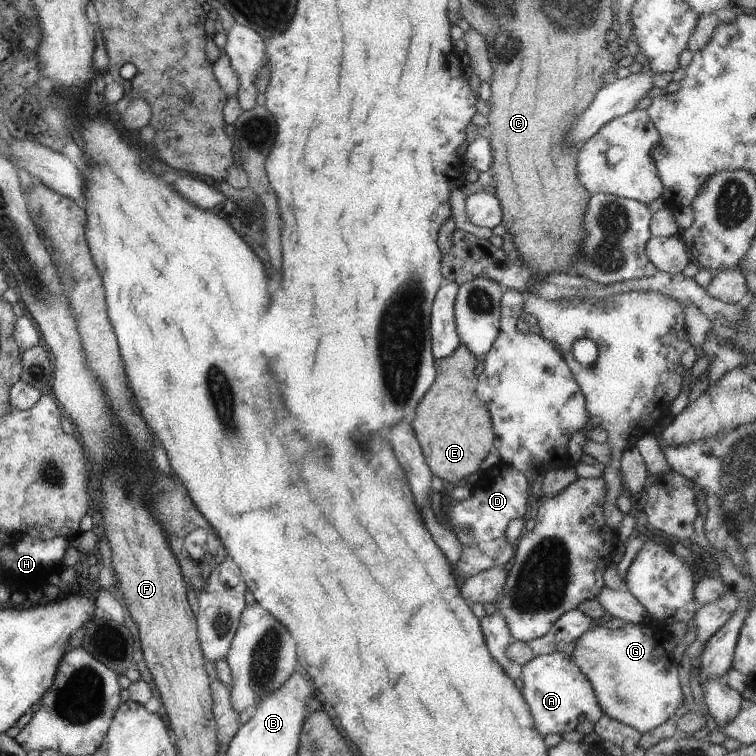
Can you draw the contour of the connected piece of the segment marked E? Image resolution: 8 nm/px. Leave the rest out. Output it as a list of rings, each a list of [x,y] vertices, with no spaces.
[[[464,344],[457,345],[457,348],[449,356],[441,360],[434,360],[435,378],[431,386],[427,388],[425,396],[415,406],[415,416],[410,422],[429,471],[439,477],[446,486],[455,485],[459,480],[467,478],[469,474],[478,472],[483,458],[490,451],[494,451],[494,434],[490,414],[475,394],[477,376],[473,374],[473,368],[476,363],[475,356]]]

